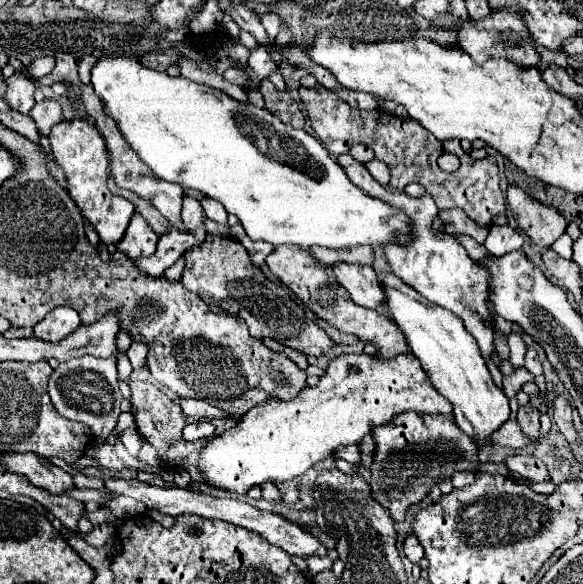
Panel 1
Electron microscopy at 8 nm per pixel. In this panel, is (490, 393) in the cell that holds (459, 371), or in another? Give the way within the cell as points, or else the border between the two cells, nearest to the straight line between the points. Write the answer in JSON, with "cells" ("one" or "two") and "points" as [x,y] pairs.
{"cells":"one","points":[[467,388]]}

